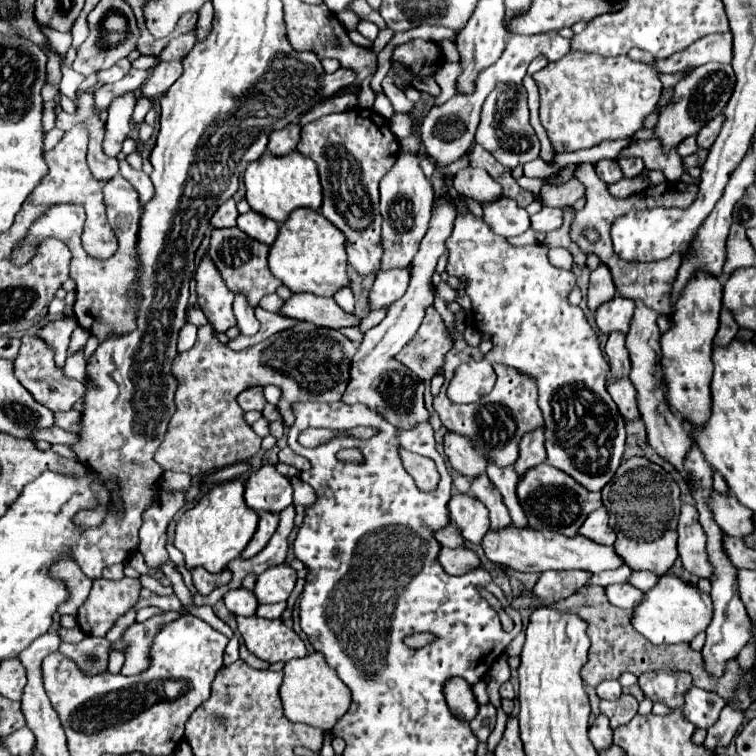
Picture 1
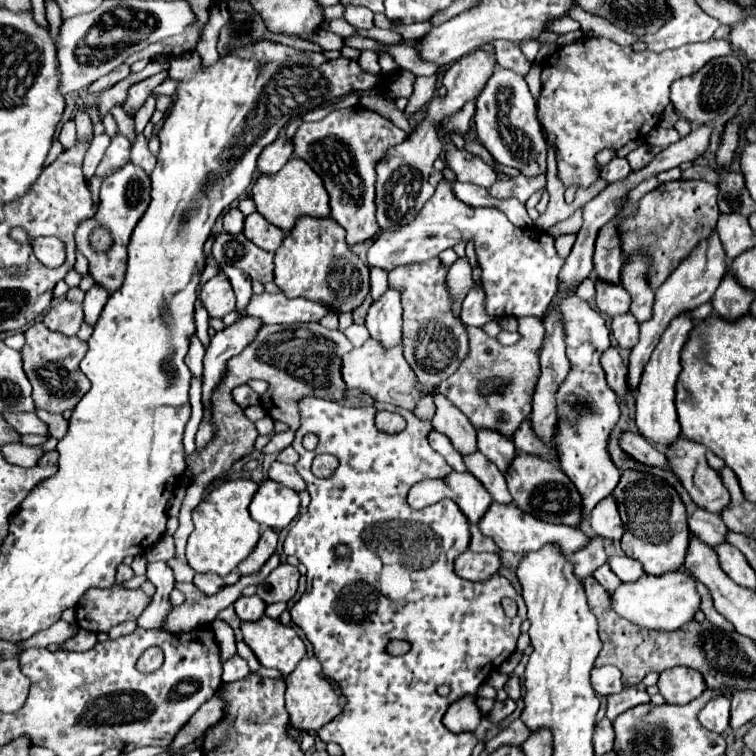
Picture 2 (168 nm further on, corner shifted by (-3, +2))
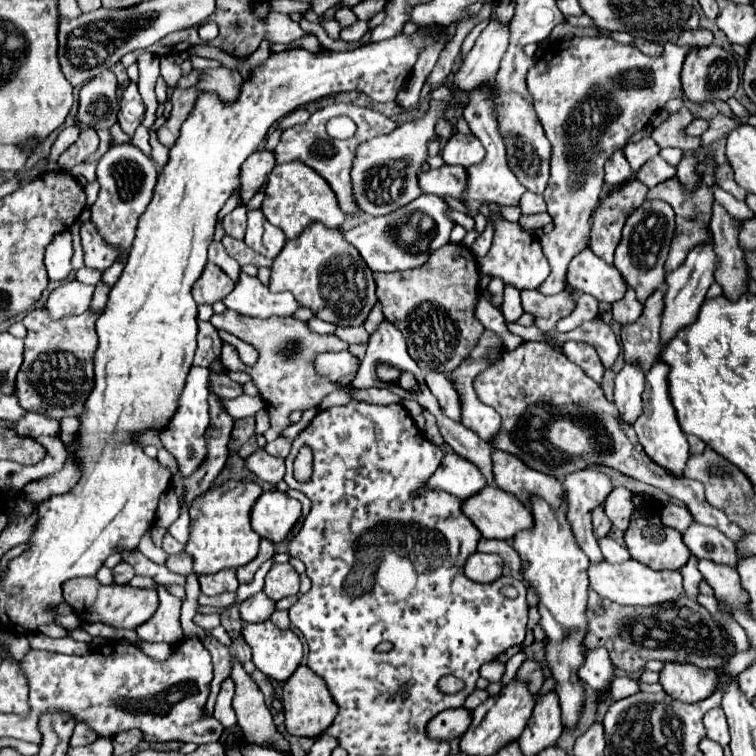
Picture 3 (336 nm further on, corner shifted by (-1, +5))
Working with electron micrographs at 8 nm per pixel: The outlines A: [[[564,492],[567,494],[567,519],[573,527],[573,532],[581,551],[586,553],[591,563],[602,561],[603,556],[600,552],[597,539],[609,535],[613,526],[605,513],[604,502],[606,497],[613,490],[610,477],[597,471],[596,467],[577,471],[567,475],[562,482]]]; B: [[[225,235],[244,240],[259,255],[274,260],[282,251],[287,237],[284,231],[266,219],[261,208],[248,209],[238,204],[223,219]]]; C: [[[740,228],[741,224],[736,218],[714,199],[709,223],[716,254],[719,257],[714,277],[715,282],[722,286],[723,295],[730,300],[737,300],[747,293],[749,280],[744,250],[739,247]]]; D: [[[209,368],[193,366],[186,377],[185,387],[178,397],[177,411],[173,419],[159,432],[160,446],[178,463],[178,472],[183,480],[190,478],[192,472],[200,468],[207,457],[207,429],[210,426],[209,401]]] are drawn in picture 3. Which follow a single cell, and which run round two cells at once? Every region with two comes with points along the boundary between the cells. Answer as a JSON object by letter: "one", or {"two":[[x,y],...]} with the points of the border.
{"A":{"two":[[603,503],[598,504],[591,511],[593,534],[596,540]]},"B":{"two":[[249,209],[246,212],[246,227],[243,239]]},"C":"one","D":"one"}

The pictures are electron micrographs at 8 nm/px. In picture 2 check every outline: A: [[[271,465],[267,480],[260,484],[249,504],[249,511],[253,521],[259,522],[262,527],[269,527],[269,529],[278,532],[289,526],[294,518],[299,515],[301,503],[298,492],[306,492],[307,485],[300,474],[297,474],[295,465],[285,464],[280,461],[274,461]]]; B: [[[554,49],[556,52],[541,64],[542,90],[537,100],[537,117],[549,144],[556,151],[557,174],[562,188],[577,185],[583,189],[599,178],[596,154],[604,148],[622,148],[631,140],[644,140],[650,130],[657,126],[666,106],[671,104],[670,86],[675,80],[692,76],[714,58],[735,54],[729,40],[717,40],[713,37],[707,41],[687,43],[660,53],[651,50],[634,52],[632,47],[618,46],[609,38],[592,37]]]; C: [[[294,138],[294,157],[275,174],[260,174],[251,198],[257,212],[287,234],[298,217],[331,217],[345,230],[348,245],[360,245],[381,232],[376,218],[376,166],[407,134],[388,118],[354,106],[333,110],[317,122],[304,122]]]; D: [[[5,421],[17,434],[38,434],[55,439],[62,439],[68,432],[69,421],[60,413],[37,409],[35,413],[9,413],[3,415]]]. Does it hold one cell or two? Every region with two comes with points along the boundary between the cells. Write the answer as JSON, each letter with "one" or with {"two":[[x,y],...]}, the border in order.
{"A":{"two":[[267,478],[269,477],[283,485],[287,485],[297,492]]},"B":"one","C":{"two":[[294,156],[301,157],[322,180],[322,185],[328,194],[330,216]]},"D":{"two":[[35,412],[48,426],[49,436]]}}

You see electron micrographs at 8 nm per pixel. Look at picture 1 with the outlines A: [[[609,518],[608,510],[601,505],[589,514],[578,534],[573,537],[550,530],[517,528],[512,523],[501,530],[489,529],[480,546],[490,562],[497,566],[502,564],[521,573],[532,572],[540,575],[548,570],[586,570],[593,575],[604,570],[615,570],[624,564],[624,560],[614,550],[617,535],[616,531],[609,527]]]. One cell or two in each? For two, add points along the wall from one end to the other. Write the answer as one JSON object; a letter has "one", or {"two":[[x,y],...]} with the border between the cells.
{"A":{"two":[[578,534],[581,533],[598,543],[613,546]]}}

